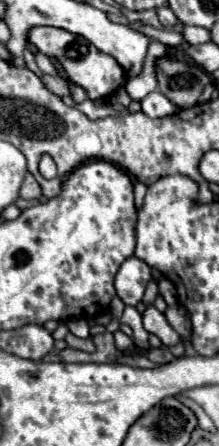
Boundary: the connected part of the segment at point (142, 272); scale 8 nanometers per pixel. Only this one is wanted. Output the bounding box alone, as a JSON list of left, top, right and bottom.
[114,257,152,305]

